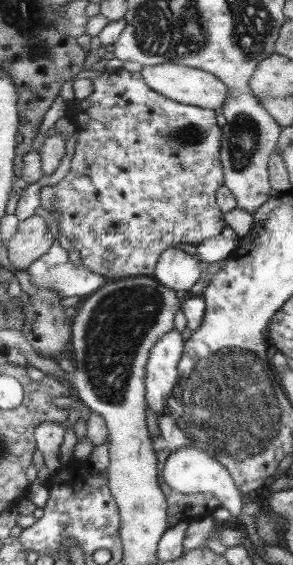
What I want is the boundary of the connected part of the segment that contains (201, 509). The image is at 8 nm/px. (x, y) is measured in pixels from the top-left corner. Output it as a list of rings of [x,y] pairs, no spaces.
[[[170,487],[164,488],[162,492],[166,492],[165,501],[166,504],[169,504],[169,510],[165,512],[166,516],[173,523],[208,517],[216,508],[220,507],[220,503],[214,496],[197,496],[196,494],[183,496]]]

